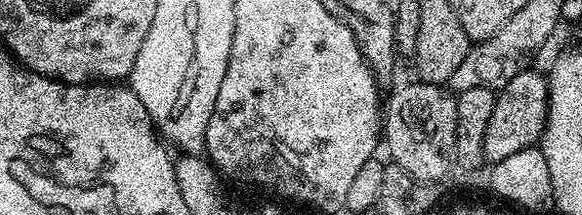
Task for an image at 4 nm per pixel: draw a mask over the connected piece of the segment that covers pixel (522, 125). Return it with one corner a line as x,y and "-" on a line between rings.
536,68
523,70
510,84
503,86
496,95
494,113
490,115
490,124
486,124
486,136
482,140
484,161
495,164
506,160
506,156
514,156
514,152
522,152
526,148
536,146
544,136
544,125
548,119
548,79
543,73
539,74

